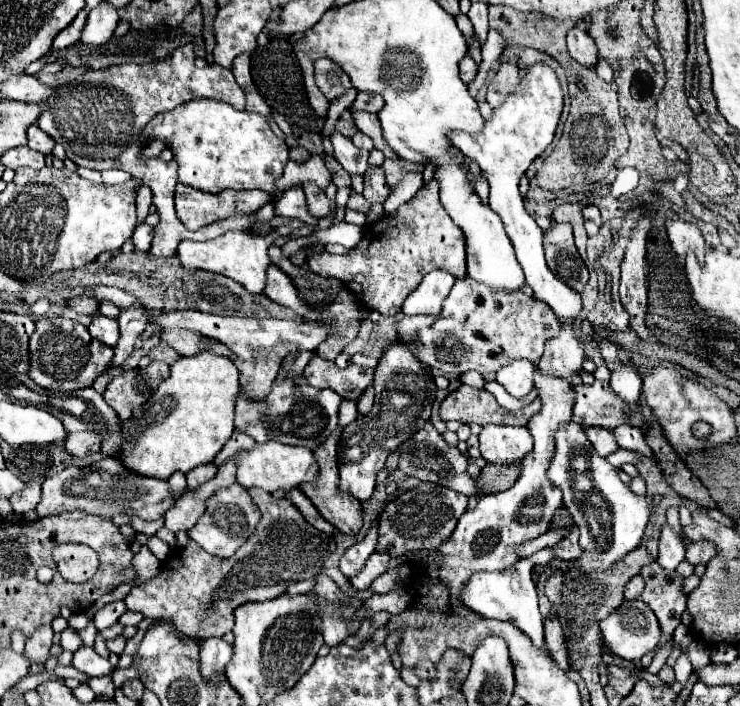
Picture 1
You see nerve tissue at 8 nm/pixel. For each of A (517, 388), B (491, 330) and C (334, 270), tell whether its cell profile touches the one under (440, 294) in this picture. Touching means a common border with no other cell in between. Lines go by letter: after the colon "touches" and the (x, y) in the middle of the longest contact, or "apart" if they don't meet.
A: apart
B: touches (441, 307)
C: touches (421, 281)

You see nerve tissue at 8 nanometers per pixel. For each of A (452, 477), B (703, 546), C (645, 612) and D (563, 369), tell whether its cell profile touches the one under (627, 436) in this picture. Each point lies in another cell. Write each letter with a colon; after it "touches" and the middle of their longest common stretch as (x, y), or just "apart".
A: apart
B: apart
C: apart
D: apart

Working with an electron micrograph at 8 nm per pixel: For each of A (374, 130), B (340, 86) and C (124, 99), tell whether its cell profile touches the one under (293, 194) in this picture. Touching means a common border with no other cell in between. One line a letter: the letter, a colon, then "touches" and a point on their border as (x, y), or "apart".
A: apart
B: apart
C: touches (273, 207)

